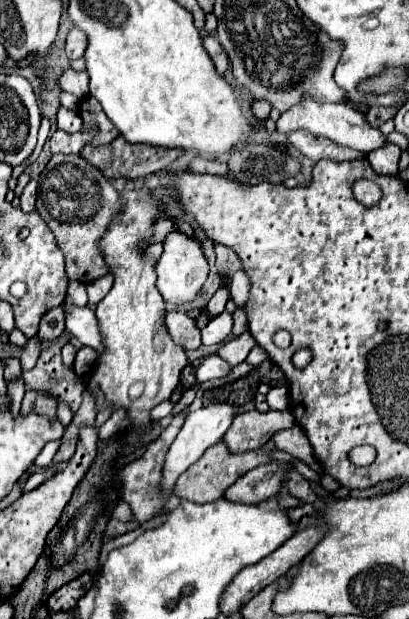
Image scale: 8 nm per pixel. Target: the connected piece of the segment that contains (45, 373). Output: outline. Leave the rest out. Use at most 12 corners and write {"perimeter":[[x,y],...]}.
{"perimeter":[[63,333],[27,371],[27,387],[69,403],[73,413],[85,390],[61,361]]}

